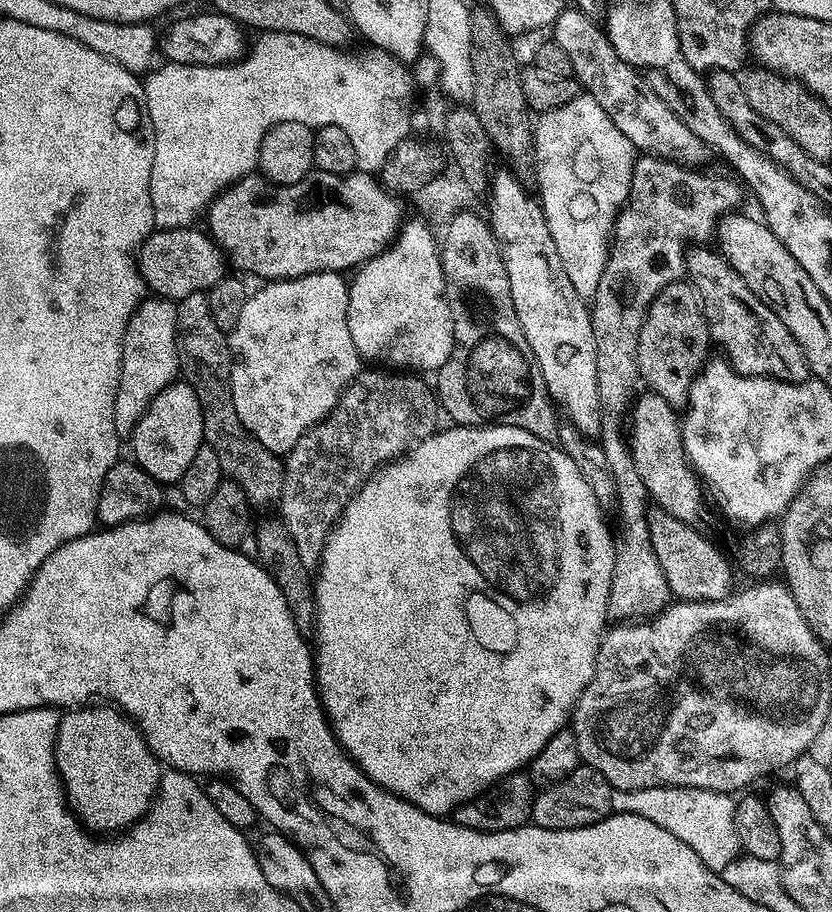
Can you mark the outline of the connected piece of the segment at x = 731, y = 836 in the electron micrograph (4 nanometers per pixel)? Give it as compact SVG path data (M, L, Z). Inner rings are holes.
M643 788L633 792L612 793L612 811L633 812L650 818L662 830L670 830L678 842L686 842L711 872L721 872L741 855L742 849L736 829L736 800L729 793L709 788Z

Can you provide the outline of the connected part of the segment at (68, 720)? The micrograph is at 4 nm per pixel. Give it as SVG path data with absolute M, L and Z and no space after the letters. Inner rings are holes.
M57 710L56 724L52 724L52 776L56 776L56 789L60 791L60 804L64 804L64 813L68 820L72 820L72 828L88 840L89 846L111 846L112 844L124 844L124 840L132 840L132 832L148 820L152 812L156 812L156 804L160 804L160 792L164 792L164 780L173 776L176 769L169 768L165 760L160 760L158 754L152 752L149 744L144 743L143 736L139 735L135 727L130 726L127 719L122 718L116 710L112 712L84 712L88 710Z

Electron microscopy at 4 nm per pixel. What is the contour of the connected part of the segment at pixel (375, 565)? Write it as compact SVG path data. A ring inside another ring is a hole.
M505 424L478 428L448 426L445 432L437 430L412 449L410 458L385 465L356 491L325 543L324 559L318 565L320 577L314 580L314 667L320 705L324 707L331 730L360 771L392 795L408 800L426 814L444 818L455 813L460 805L475 800L497 780L531 765L542 746L569 723L576 699L586 690L594 674L600 639L610 620L608 599L618 544L604 516L605 509L594 498L594 490L586 486L586 478L578 474L578 466L570 462L561 448ZM464 558L470 558L490 580L508 592L516 596L540 596L540 604L520 608L520 604L508 604L508 600L492 600L492 592L484 588L484 580L472 572L472 564Z

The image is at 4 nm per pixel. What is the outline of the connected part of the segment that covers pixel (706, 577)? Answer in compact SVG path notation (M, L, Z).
M655 506L647 509L650 542L666 574L668 591L677 601L681 600L721 600L733 591L732 568L728 560L699 532L699 527L674 518L674 514Z

